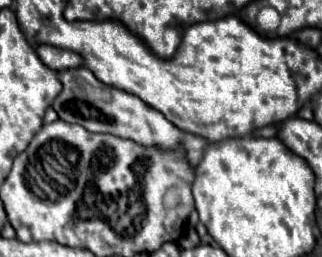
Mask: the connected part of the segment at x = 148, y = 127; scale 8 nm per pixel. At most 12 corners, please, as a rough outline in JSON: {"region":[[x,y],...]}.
{"region":[[86,67],[58,71],[52,109],[92,133],[168,149],[196,167],[206,139],[182,133]]}

